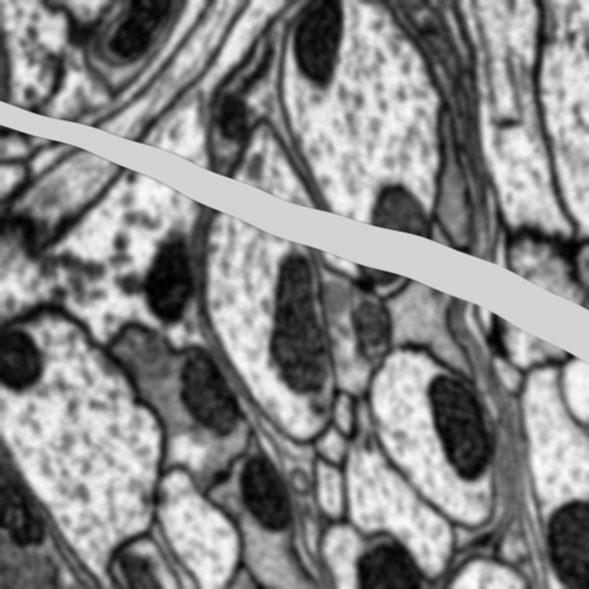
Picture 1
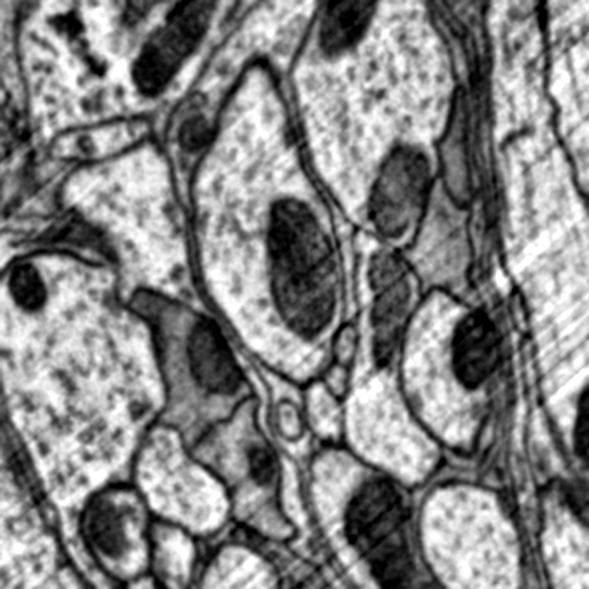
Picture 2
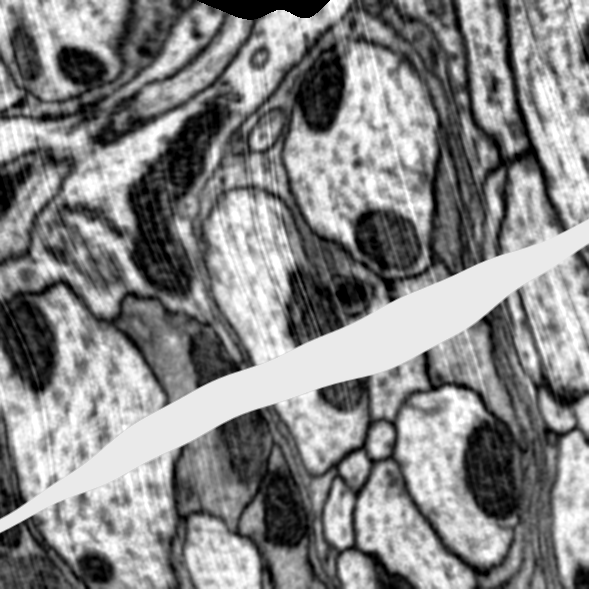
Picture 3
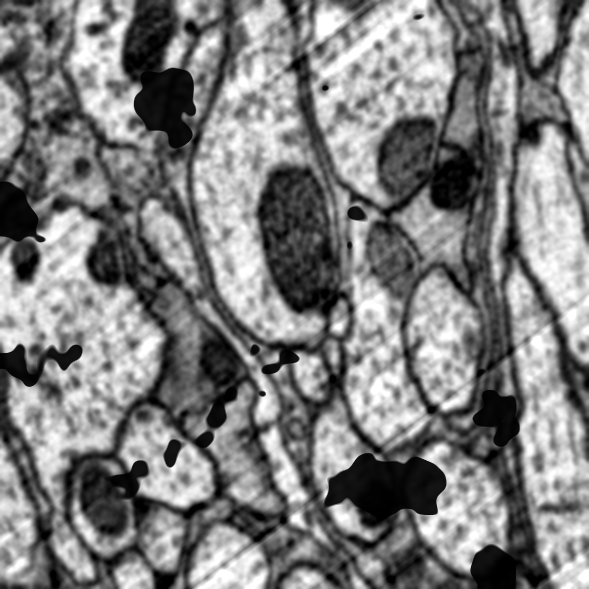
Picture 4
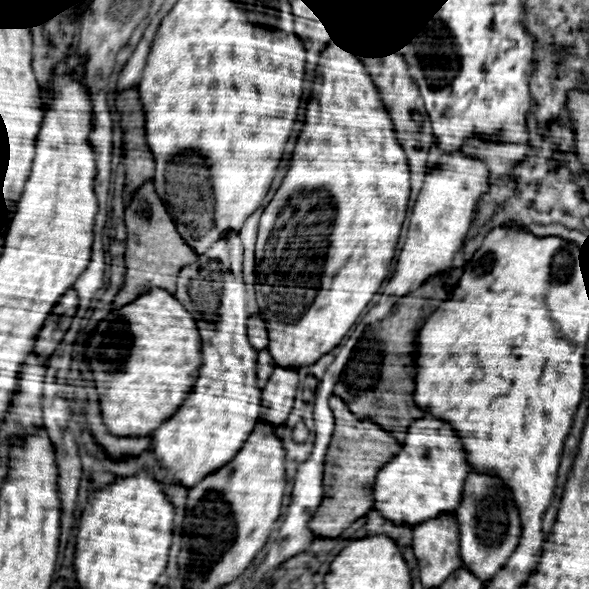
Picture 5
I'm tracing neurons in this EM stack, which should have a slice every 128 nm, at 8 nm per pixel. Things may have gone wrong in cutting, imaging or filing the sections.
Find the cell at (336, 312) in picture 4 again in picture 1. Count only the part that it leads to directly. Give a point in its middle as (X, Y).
(342, 415)

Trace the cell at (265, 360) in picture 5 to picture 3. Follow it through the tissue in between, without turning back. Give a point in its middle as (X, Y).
(353, 467)

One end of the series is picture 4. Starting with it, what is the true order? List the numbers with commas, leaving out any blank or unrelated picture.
4, 5, 2, 1, 3

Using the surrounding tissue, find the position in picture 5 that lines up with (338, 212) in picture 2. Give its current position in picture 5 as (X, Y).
(253, 228)

